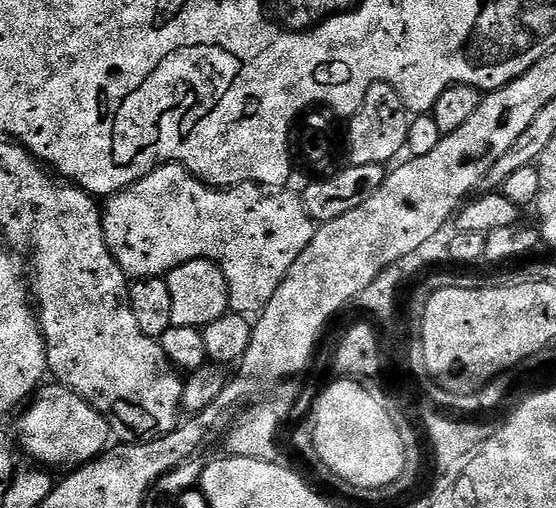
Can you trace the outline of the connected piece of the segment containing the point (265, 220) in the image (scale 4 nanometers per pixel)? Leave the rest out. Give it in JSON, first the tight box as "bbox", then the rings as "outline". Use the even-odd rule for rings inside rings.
{"bbox":[102,165,318,315],"outline":[[[161,165],[141,181],[107,198],[102,209],[106,244],[130,279],[167,278],[169,273],[182,267],[182,263],[215,261],[228,284],[231,312],[259,315],[264,312],[270,299],[274,299],[274,291],[278,291],[290,267],[294,267],[294,259],[306,251],[318,228],[317,222],[306,211],[303,196],[296,194],[295,197],[284,192],[288,191],[268,192],[258,185],[209,187],[183,165]]]}

